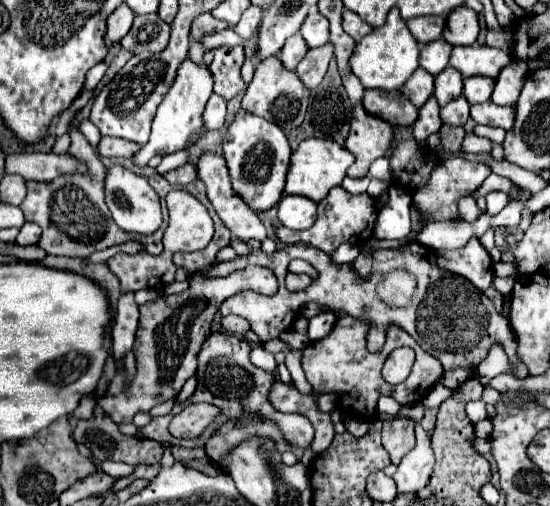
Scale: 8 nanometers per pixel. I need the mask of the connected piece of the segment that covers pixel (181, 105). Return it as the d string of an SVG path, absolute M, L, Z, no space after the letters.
M185 58L185 62L177 70L173 86L169 88L169 94L165 96L165 100L161 102L161 106L157 110L149 142L131 158L131 162L139 168L145 168L147 162L157 154L167 156L177 150L183 150L193 132L205 130L205 126L201 122L201 114L203 114L205 104L211 94L213 94L213 74L209 72L209 68L205 68L205 64L195 64L193 60Z

